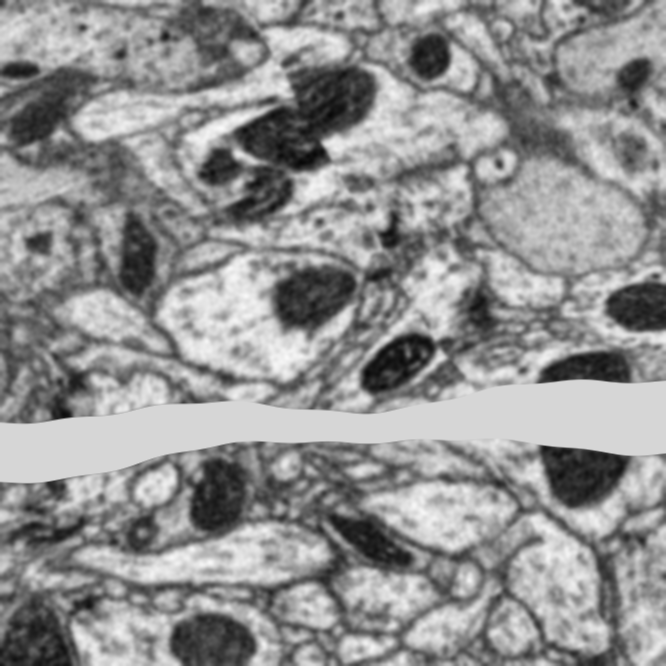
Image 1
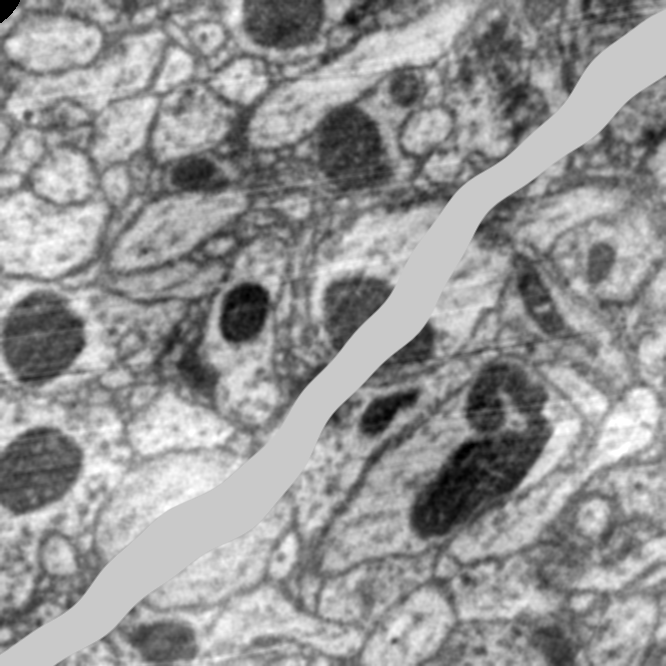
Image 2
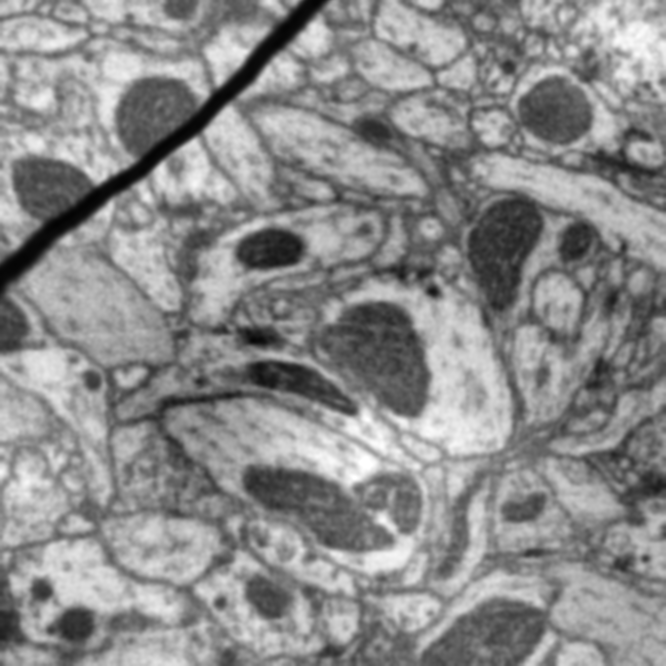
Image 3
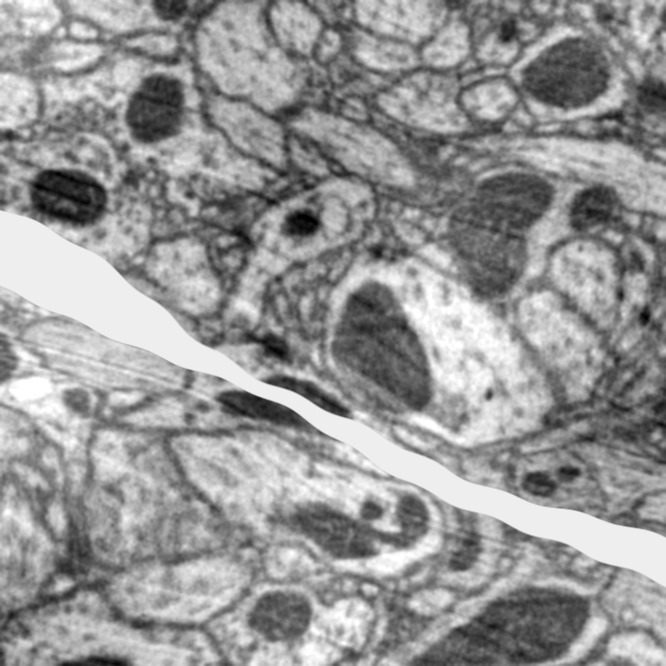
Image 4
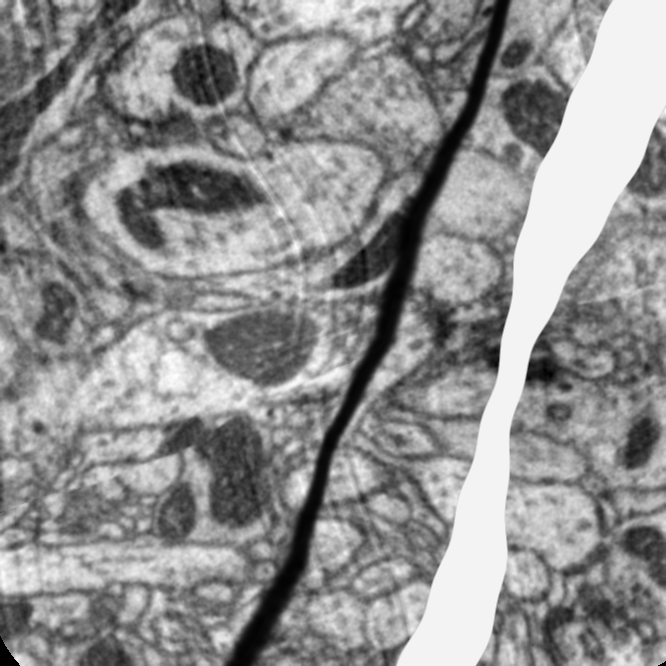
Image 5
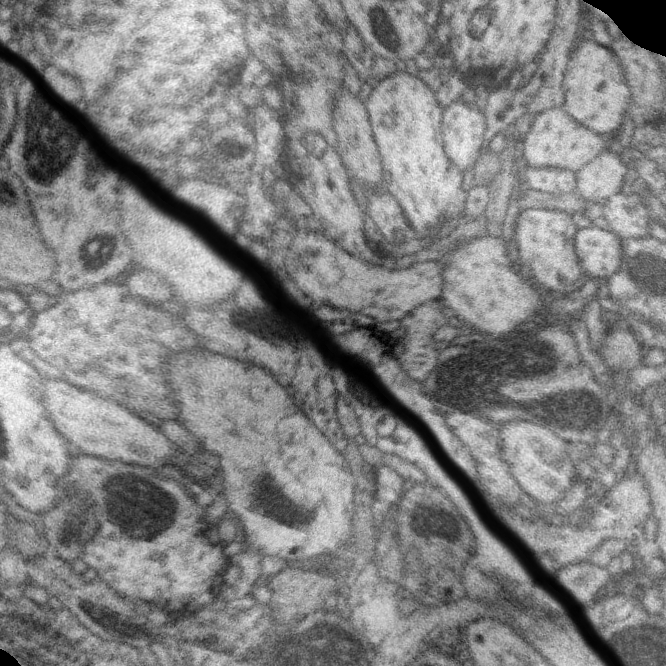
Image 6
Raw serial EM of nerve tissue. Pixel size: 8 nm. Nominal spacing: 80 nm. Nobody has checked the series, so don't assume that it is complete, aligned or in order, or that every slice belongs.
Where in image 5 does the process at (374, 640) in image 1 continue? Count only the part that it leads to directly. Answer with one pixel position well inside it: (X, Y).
(336, 617)

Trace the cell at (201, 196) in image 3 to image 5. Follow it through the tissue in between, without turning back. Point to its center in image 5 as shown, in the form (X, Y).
(630, 432)

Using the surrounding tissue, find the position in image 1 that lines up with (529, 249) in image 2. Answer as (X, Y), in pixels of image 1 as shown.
(117, 296)

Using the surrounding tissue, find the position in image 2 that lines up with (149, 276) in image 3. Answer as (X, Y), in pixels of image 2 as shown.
(187, 430)

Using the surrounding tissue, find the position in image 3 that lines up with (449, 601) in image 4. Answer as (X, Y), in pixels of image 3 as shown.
(428, 614)

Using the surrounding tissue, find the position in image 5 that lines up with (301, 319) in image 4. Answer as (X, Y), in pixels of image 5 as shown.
(360, 328)

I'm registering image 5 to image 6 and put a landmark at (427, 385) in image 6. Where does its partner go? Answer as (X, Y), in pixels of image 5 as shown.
(202, 424)

